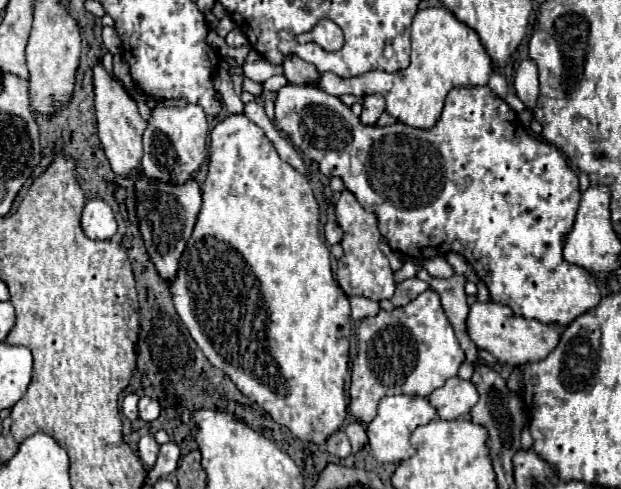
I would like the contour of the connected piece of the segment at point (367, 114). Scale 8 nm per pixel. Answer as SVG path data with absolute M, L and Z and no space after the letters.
M370 94L370 96L364 96L364 102L362 102L362 114L360 114L360 120L362 124L368 124L368 126L374 126L376 120L380 118L380 114L386 110L386 102L380 94Z

